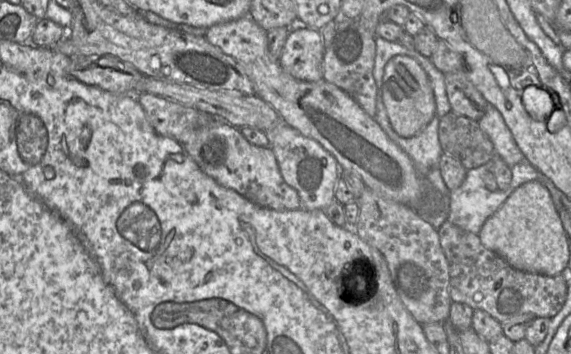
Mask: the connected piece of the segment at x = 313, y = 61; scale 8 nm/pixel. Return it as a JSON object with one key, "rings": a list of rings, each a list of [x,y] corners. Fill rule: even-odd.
{"rings":[[[296,21],[288,33],[279,63],[295,79],[318,82],[324,79],[324,45],[320,30],[307,28]]]}

